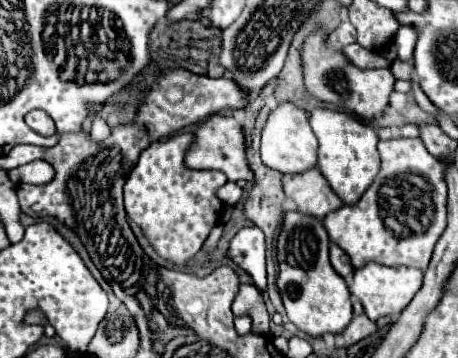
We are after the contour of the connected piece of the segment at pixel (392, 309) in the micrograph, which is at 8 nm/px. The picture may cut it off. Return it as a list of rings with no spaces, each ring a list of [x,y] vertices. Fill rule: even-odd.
[[[368,263],[352,275],[350,293],[360,299],[366,315],[376,321],[386,315],[400,315],[422,287],[422,275],[424,273],[414,267],[384,267],[378,263]]]

